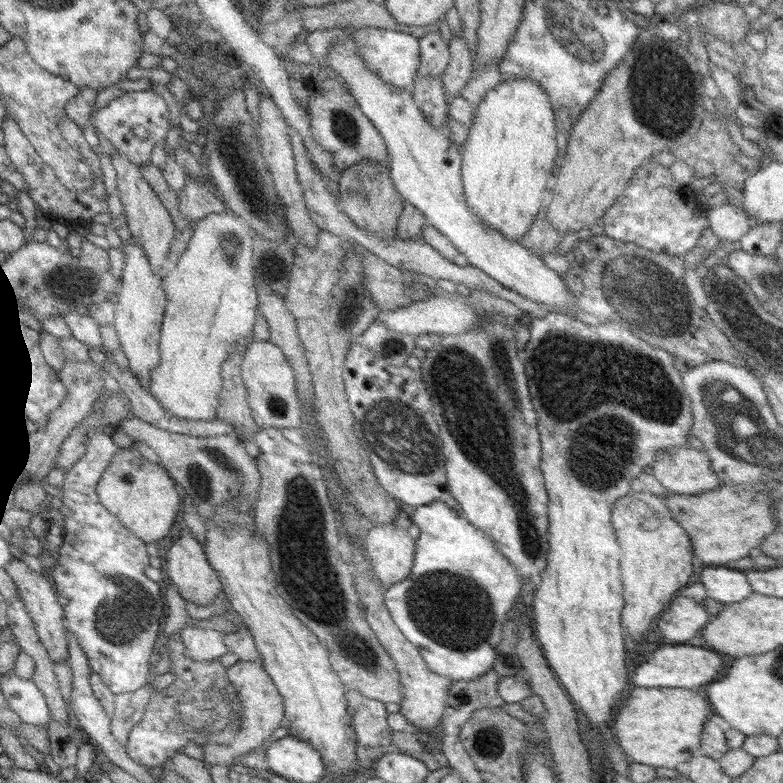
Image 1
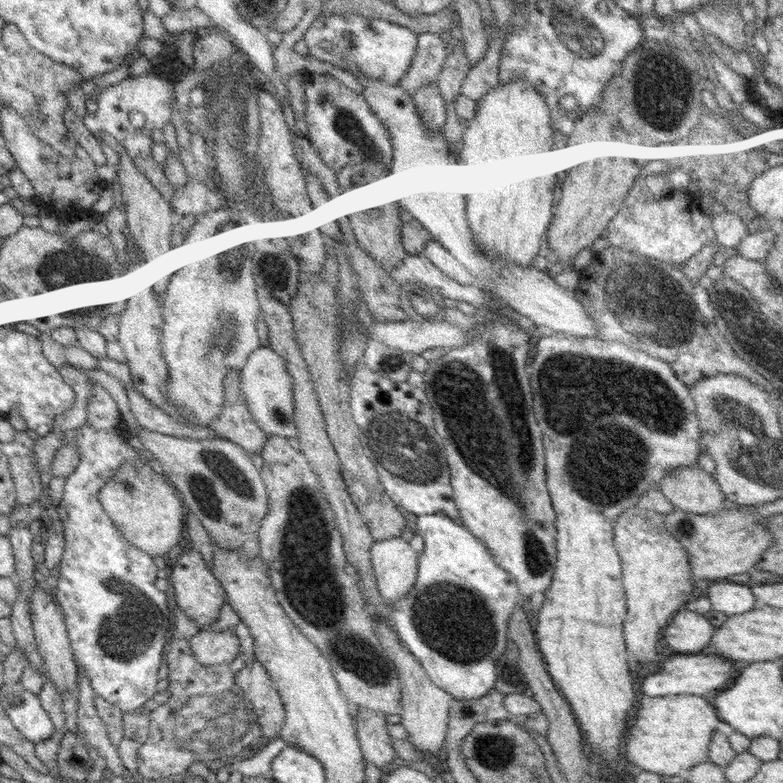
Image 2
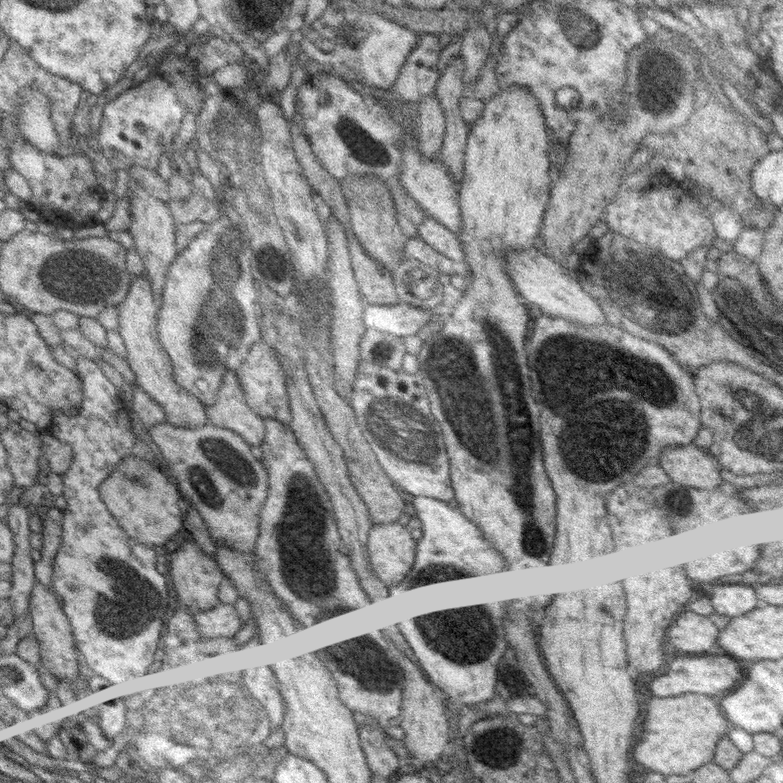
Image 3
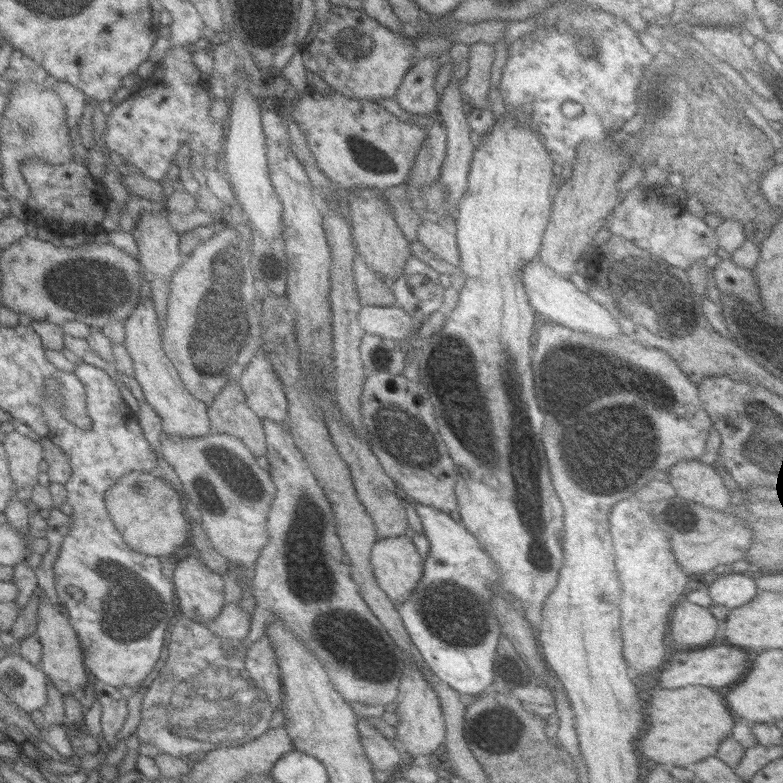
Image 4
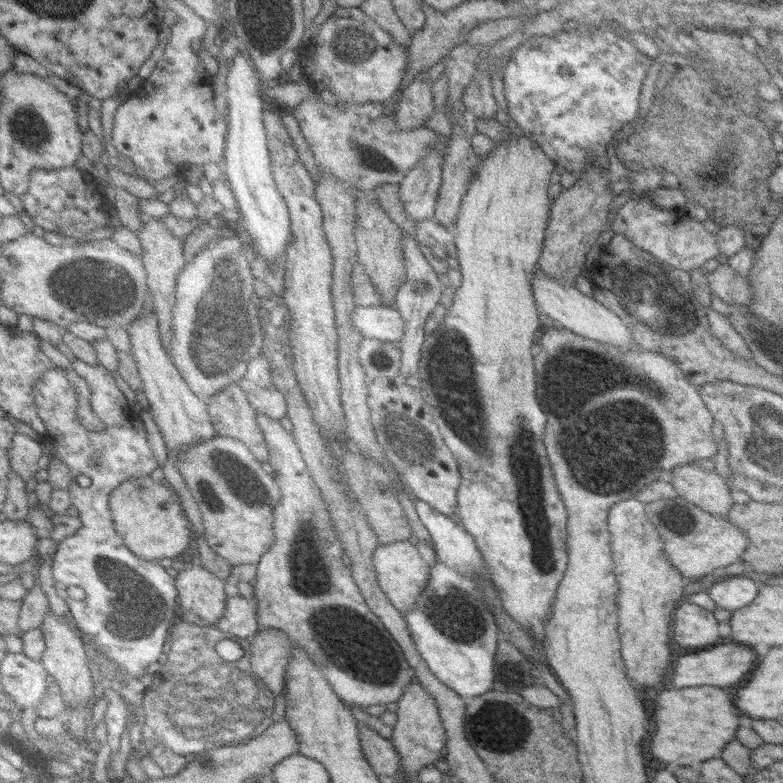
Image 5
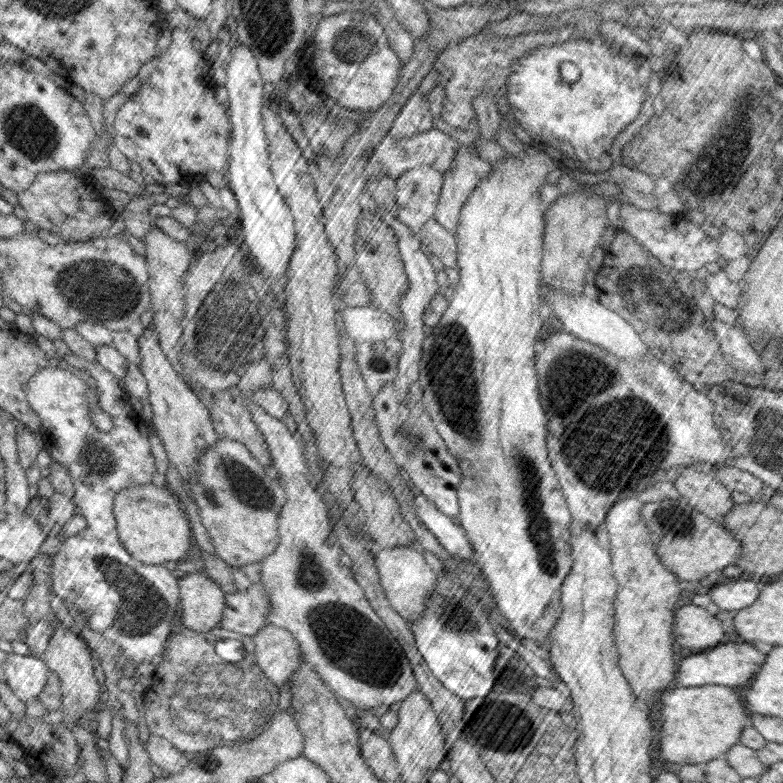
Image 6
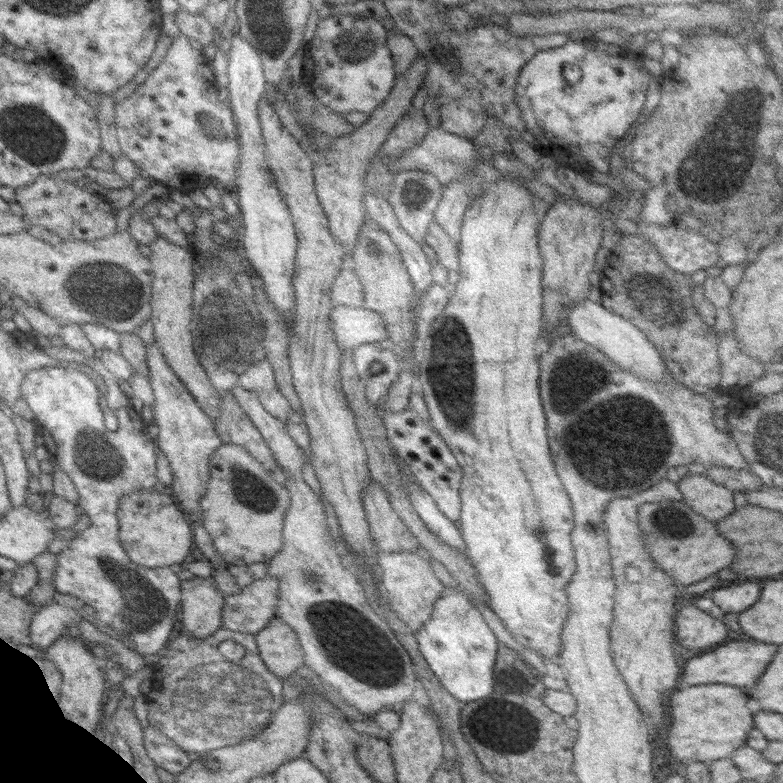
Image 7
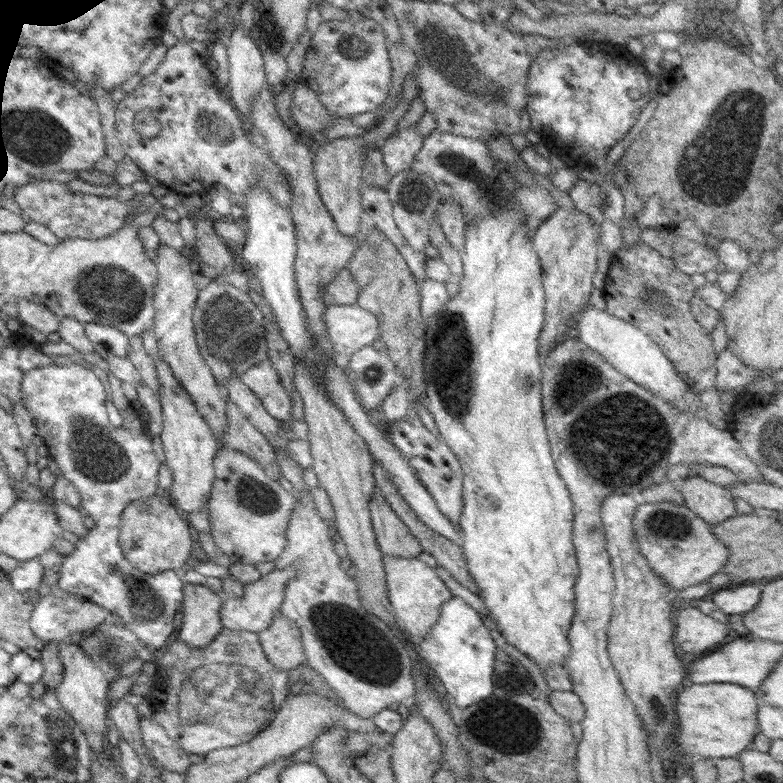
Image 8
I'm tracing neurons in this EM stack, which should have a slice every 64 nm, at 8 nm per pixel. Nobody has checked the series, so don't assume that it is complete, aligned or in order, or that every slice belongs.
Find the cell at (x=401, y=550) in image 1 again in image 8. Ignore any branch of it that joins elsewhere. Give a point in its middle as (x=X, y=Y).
(x=416, y=594)

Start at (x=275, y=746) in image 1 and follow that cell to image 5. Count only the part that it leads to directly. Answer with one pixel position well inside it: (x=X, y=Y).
(x=301, y=779)

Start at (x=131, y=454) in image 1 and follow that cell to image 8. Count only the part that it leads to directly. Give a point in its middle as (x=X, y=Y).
(x=155, y=537)

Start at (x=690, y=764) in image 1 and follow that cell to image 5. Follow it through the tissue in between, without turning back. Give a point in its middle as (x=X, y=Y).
(x=716, y=773)

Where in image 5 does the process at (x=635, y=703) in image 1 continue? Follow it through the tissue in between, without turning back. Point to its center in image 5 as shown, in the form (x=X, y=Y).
(x=693, y=725)

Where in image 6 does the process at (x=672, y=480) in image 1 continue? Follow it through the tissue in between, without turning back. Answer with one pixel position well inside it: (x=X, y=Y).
(x=700, y=489)

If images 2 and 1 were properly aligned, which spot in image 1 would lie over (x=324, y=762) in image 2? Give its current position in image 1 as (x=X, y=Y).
(x=322, y=754)

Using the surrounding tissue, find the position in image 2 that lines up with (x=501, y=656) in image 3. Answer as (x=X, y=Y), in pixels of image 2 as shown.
(x=500, y=656)

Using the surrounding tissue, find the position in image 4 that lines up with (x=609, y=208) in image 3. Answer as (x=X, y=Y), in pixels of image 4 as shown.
(x=611, y=215)

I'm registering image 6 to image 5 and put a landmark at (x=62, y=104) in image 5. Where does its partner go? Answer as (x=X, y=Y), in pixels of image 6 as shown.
(x=62, y=104)

